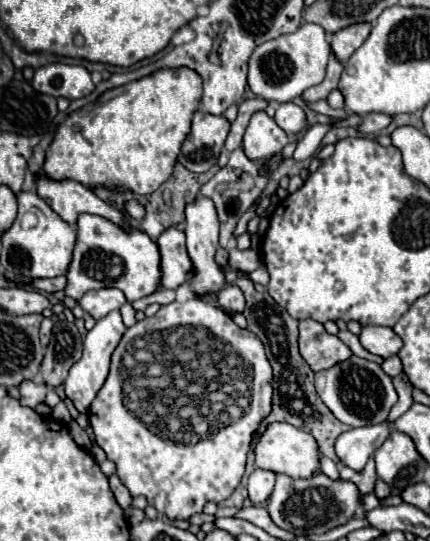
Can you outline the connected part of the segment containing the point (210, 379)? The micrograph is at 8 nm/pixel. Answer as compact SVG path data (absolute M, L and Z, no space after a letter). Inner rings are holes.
M190 299L162 305L156 315L126 329L112 353L110 373L88 409L88 419L96 443L116 463L116 473L132 497L144 495L160 515L188 521L208 501L220 503L240 485L252 435L270 411L272 365L268 365L262 341L252 331L238 327L218 305ZM198 393L206 393L204 401L192 401L186 407L186 395L196 397Z

